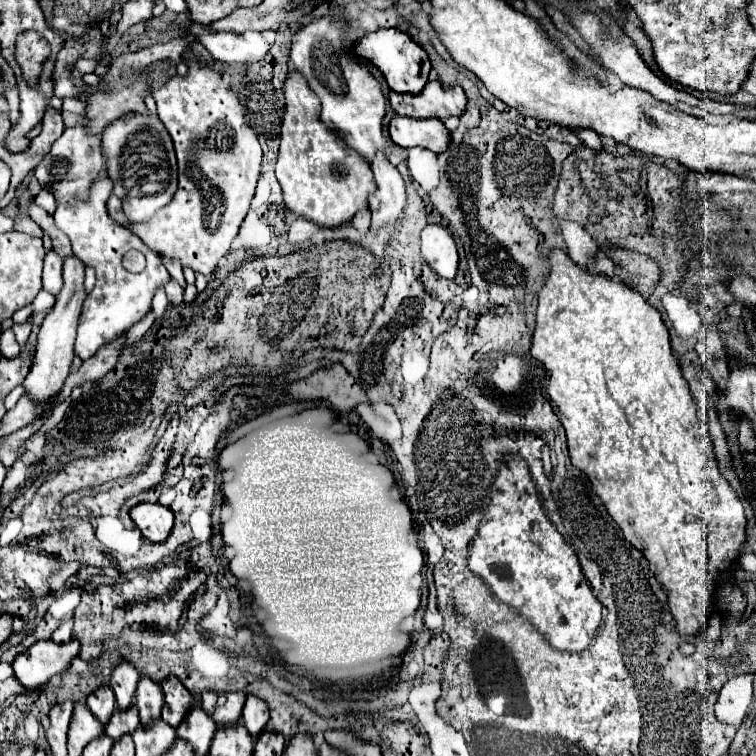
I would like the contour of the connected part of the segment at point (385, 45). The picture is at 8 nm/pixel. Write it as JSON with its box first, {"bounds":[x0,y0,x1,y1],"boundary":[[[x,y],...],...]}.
{"bounds":[354,28,432,94],"boundary":[[[388,28],[388,30],[378,30],[372,34],[366,34],[354,48],[354,52],[362,58],[368,58],[374,66],[380,68],[380,72],[384,74],[388,86],[394,92],[402,92],[402,94],[420,94],[422,88],[428,82],[428,74],[432,70],[430,66],[430,58],[428,54],[422,50],[422,46],[418,46],[408,34]]]}

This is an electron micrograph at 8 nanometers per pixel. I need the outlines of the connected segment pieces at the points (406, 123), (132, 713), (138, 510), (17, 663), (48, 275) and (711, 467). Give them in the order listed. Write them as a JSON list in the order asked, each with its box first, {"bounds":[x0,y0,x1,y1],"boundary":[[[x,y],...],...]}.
[{"bounds":[390,116,450,154],"boundary":[[[394,116],[390,122],[390,136],[402,148],[428,148],[436,154],[442,154],[450,144],[450,130],[438,118],[416,120],[406,116]]]},{"bounds":[106,706,140,740],"boundary":[[[130,706],[130,710],[114,710],[110,722],[106,724],[106,734],[114,740],[122,738],[124,734],[132,734],[136,728],[140,726],[140,718],[138,718],[138,708]]]},{"bounds":[130,504,174,542],"boundary":[[[136,504],[130,510],[130,518],[140,528],[142,536],[152,542],[164,542],[174,526],[174,514],[162,504]]]},{"bounds":[14,638,80,688],"boundary":[[[76,638],[66,644],[56,644],[54,640],[38,640],[14,658],[14,674],[26,688],[42,686],[54,674],[62,674],[70,660],[78,656],[78,652],[80,644]]]},{"bounds":[42,250,62,294],"boundary":[[[50,250],[44,258],[44,278],[42,278],[44,290],[48,290],[50,294],[58,294],[62,288],[62,258]]]},{"bounds":[530,250,746,636],"boundary":[[[552,250],[550,266],[552,266],[552,270],[546,278],[544,288],[540,290],[538,312],[536,312],[536,330],[532,336],[530,354],[538,362],[542,362],[546,368],[546,376],[548,376],[546,378],[546,394],[548,394],[548,400],[550,400],[556,416],[560,418],[560,422],[566,430],[572,466],[588,476],[594,494],[598,494],[598,498],[604,502],[606,510],[612,514],[614,522],[622,528],[624,538],[630,544],[634,544],[634,548],[638,548],[644,554],[644,558],[650,562],[654,576],[658,578],[658,582],[662,584],[662,588],[668,594],[668,606],[670,606],[670,612],[676,620],[676,632],[680,636],[698,636],[708,624],[710,608],[716,604],[716,598],[718,598],[718,586],[726,582],[726,574],[734,568],[734,564],[740,556],[740,548],[746,542],[746,516],[744,516],[742,502],[718,470],[712,440],[708,436],[708,430],[700,422],[698,406],[694,404],[694,400],[690,396],[688,382],[682,378],[680,364],[678,364],[676,356],[672,354],[668,328],[664,326],[660,312],[656,308],[652,308],[636,290],[628,288],[626,284],[606,278],[606,276],[594,276],[588,270],[576,266],[572,262],[572,258],[562,250]]]}]

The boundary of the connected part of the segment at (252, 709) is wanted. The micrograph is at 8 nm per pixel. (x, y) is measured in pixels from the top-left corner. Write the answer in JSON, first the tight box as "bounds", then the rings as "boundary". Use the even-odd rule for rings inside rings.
{"bounds":[242,696,268,738],"boundary":[[[248,696],[246,698],[246,704],[244,704],[244,710],[242,710],[242,722],[244,726],[248,728],[248,732],[256,738],[264,728],[266,728],[266,722],[268,722],[268,706],[266,702],[262,702],[260,698],[254,698],[254,696]]]}

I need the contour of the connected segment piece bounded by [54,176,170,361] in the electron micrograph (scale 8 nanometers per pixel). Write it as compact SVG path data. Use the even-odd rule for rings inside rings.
M100 176L92 188L86 202L76 202L72 206L58 206L54 220L56 226L70 238L72 250L78 256L84 256L84 262L96 270L96 288L86 296L78 336L74 344L74 353L83 361L92 358L100 346L108 344L116 336L124 334L136 322L140 322L150 310L154 290L164 286L170 278L168 270L162 264L162 258L152 252L134 232L118 226L106 212L106 200L112 194L112 182L108 176ZM128 250L140 250L146 256L146 270L142 274L130 274L122 268L122 256Z

